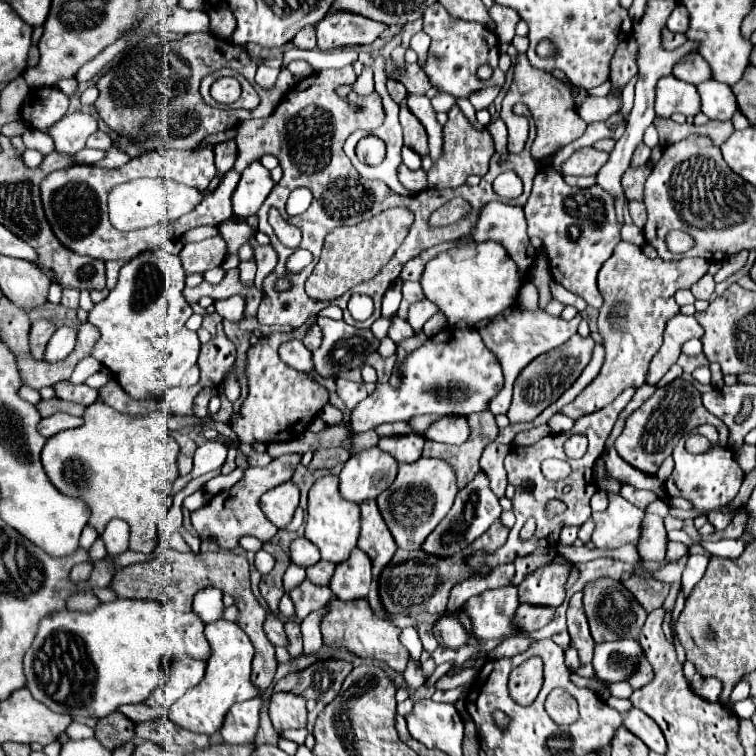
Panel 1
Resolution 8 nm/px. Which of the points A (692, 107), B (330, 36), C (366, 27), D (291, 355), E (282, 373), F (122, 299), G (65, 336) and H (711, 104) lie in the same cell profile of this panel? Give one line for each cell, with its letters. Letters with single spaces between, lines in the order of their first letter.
A
B C
D
E
F
G
H

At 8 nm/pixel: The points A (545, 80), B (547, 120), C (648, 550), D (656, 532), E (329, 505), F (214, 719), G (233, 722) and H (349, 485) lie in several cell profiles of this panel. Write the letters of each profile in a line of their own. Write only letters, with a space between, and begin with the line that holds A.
A B
C D
E
F
G
H

